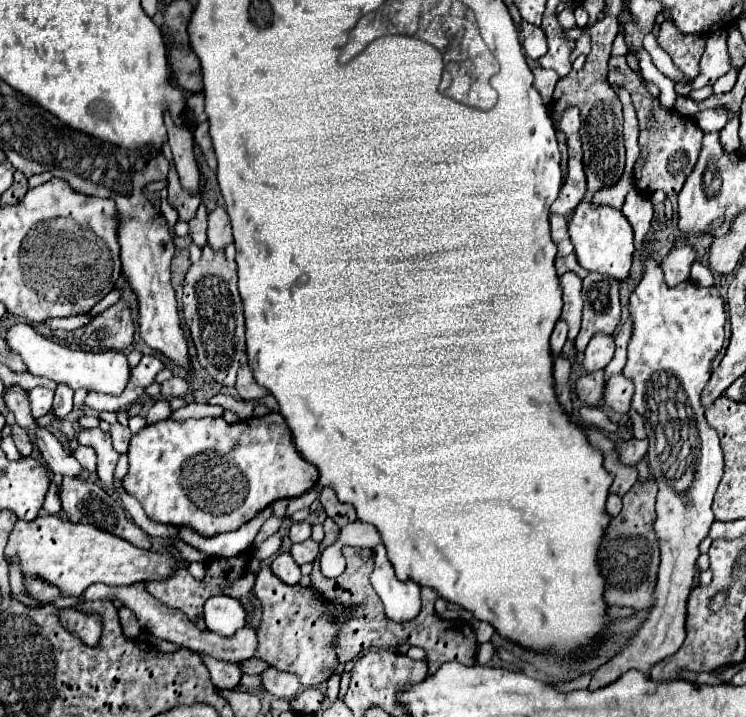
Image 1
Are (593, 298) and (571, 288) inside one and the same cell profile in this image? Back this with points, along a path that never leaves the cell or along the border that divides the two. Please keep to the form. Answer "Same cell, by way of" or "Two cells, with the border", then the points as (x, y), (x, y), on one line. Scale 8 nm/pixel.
Two cells, with the border (574, 342), (577, 338), (577, 335), (579, 334), (583, 316), (583, 298), (581, 293), (583, 279)

